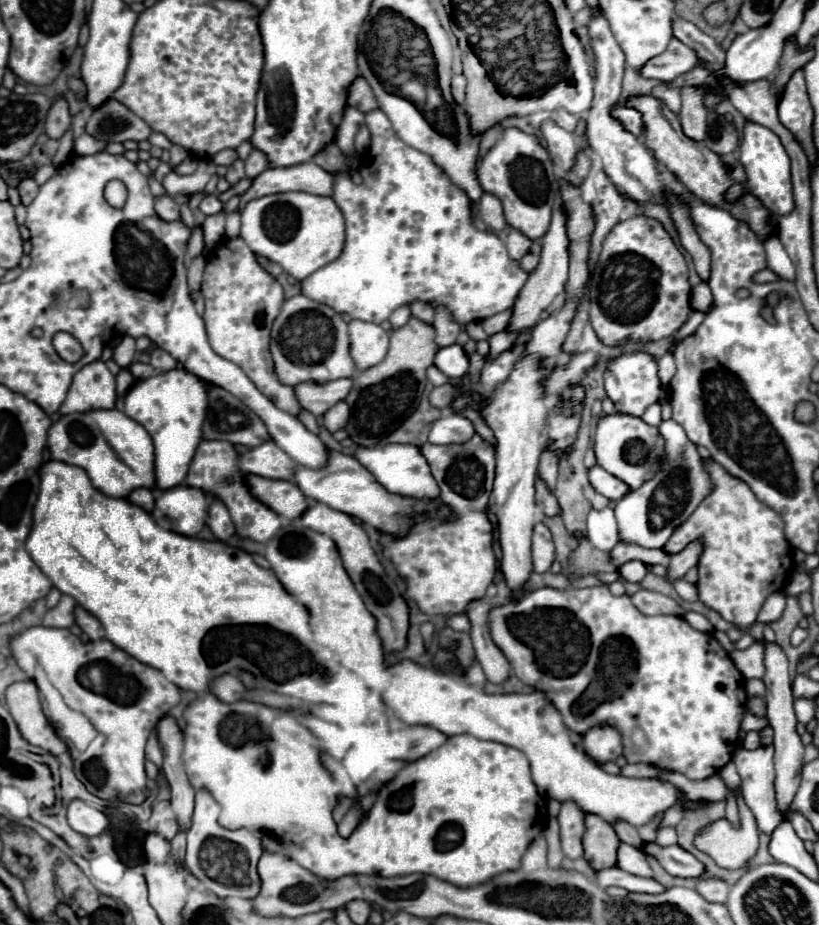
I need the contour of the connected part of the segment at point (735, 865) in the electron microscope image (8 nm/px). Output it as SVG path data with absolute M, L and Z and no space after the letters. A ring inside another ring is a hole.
M742 799L738 801L738 809L740 827L734 827L728 819L718 819L694 837L694 847L710 855L716 865L724 869L742 869L750 865L758 851L758 827L754 815Z

